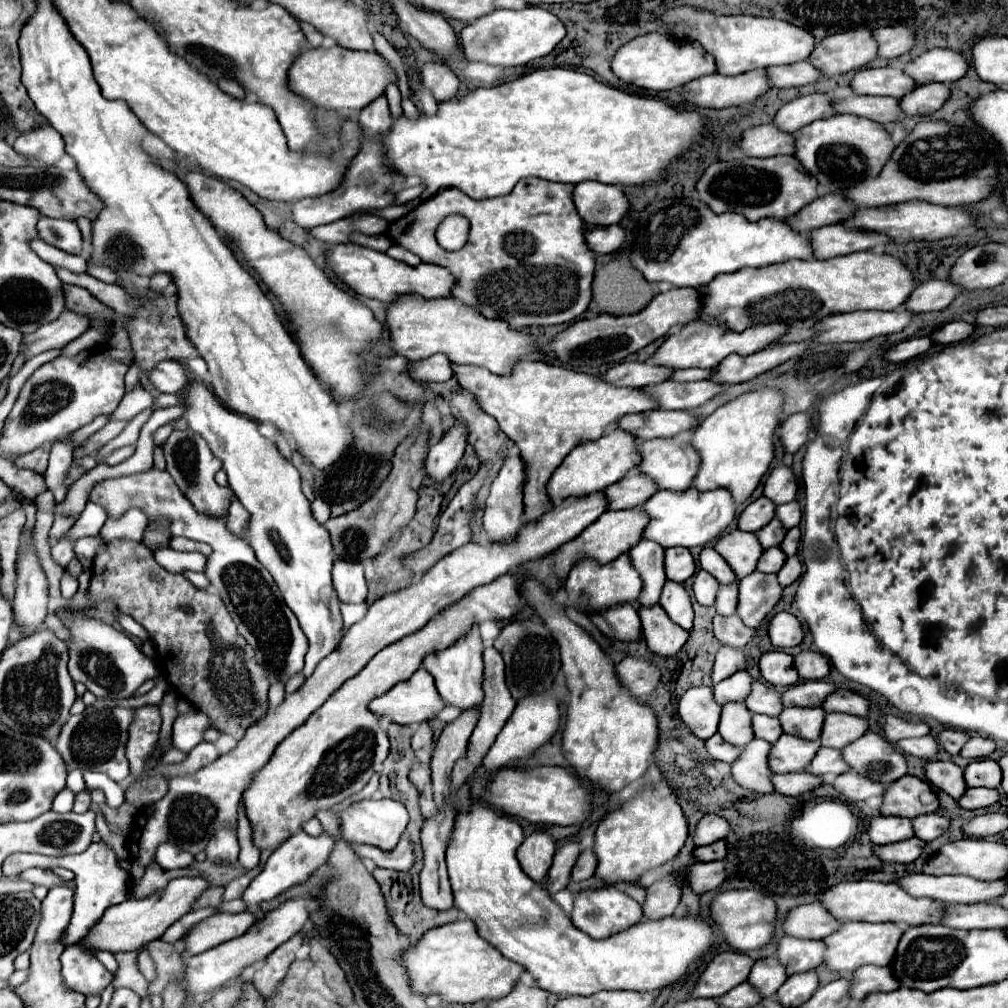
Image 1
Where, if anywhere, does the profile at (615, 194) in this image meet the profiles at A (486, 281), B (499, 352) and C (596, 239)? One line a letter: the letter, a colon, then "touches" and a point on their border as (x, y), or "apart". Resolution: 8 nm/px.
A: touches (576, 208)
B: apart
C: touches (603, 225)

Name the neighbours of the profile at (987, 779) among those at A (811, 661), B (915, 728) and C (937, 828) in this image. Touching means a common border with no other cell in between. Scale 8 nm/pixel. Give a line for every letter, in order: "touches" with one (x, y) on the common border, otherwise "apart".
A: apart
B: apart
C: apart

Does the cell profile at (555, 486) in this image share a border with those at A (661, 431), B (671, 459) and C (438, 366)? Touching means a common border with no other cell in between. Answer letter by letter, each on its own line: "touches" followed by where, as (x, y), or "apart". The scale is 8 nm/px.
A: touches (627, 433)
B: touches (634, 449)
C: apart

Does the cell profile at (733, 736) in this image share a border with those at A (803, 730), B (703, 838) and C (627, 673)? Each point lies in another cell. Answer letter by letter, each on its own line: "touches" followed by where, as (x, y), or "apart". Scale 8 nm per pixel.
A: apart
B: apart
C: apart

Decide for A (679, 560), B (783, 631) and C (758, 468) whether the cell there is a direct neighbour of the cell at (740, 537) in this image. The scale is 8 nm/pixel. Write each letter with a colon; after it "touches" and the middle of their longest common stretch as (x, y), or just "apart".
A: apart
B: apart
C: apart

